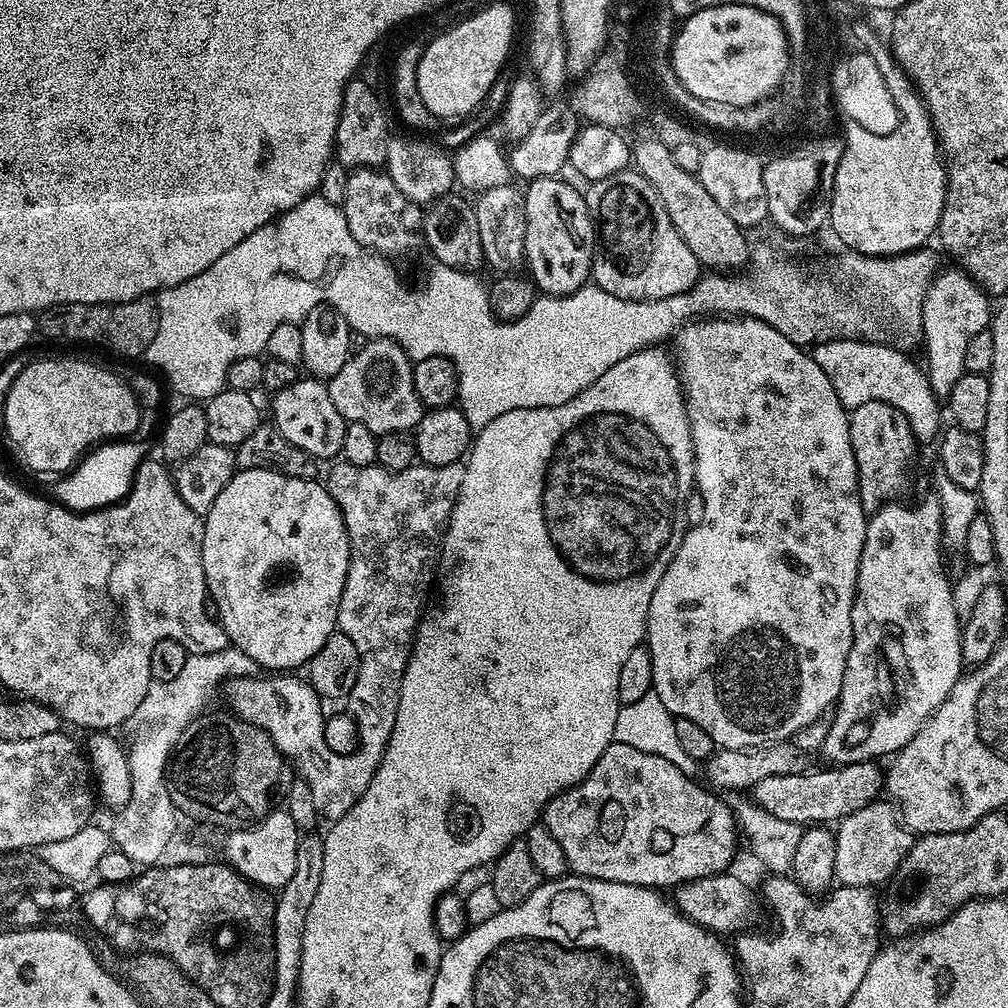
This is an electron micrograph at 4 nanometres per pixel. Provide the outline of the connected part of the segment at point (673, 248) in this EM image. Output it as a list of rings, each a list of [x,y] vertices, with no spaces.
[[[625,170],[610,174],[601,180],[591,181],[583,193],[588,213],[592,216],[592,225],[596,227],[596,253],[592,259],[591,283],[627,300],[657,300],[670,298],[670,294],[682,294],[690,290],[702,275],[702,265],[696,261],[690,246],[674,230],[666,206],[658,198],[654,186],[638,171]]]

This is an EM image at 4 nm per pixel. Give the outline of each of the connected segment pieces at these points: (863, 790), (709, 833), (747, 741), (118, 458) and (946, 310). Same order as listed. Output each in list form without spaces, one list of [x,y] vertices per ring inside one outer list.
[[[863,760],[857,764],[824,766],[821,772],[805,771],[803,774],[771,776],[762,778],[750,796],[762,810],[769,811],[776,818],[797,826],[824,826],[830,821],[839,822],[845,816],[862,810],[873,803],[886,784],[886,776],[879,763]]]
[[[614,742],[602,758],[598,758],[594,770],[590,770],[583,783],[558,794],[544,807],[542,822],[550,834],[558,838],[569,869],[575,875],[672,890],[691,880],[727,873],[728,863],[736,852],[738,823],[732,809],[716,797],[719,795],[715,791],[699,788],[696,783],[693,777],[682,774],[678,766],[666,762],[666,758],[642,754],[642,750],[634,750],[634,746]]]
[[[720,314],[715,318],[696,318],[683,325],[675,333],[675,340],[676,361],[674,361],[674,367],[680,378],[680,391],[684,393],[684,405],[688,411],[688,425],[692,431],[692,453],[696,456],[694,488],[705,502],[705,514],[700,525],[691,526],[685,531],[670,566],[666,566],[666,574],[662,574],[662,582],[658,582],[658,586],[654,590],[654,598],[650,598],[646,647],[650,650],[650,658],[654,662],[652,691],[658,694],[658,698],[662,698],[662,706],[666,706],[666,710],[670,710],[673,716],[690,718],[690,722],[698,722],[698,726],[702,726],[702,730],[706,730],[706,734],[710,734],[710,738],[714,738],[714,742],[720,748],[753,748],[759,744],[788,742],[795,737],[798,730],[802,730],[802,726],[810,726],[810,722],[817,720],[822,713],[829,711],[835,705],[837,698],[840,697],[842,678],[846,674],[846,662],[852,645],[852,603],[856,597],[858,562],[862,558],[862,546],[866,542],[868,516],[860,501],[858,474],[856,473],[854,452],[850,446],[850,426],[848,425],[850,412],[839,400],[834,386],[831,385],[830,379],[826,376],[826,371],[818,366],[811,354],[805,351],[801,345],[790,342],[790,338],[786,338],[786,334],[778,334],[778,330],[774,330],[774,326],[770,326],[761,320],[755,320],[753,316],[724,316]]]
[[[118,440],[99,445],[61,480],[59,503],[69,511],[97,511],[119,503],[127,495],[136,476],[137,466],[148,452],[147,445],[136,440]]]
[[[951,266],[937,271],[928,287],[928,293],[922,306],[922,351],[928,359],[926,373],[933,394],[937,398],[946,398],[954,388],[954,382],[964,375],[966,346],[974,334],[989,327],[994,311],[990,297],[983,288],[978,287],[959,267]]]

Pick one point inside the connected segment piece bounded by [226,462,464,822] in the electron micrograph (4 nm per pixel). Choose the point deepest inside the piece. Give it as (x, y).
(395, 521)

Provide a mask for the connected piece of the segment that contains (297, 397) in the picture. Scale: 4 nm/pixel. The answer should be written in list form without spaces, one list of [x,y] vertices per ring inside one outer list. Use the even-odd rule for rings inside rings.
[[[297,378],[290,386],[275,392],[271,397],[270,420],[276,425],[278,434],[286,438],[286,442],[298,446],[298,450],[306,450],[306,454],[310,454],[317,461],[331,461],[339,457],[342,450],[342,434],[346,421],[338,406],[334,406],[334,398],[330,398],[327,383],[323,379],[305,379]]]

